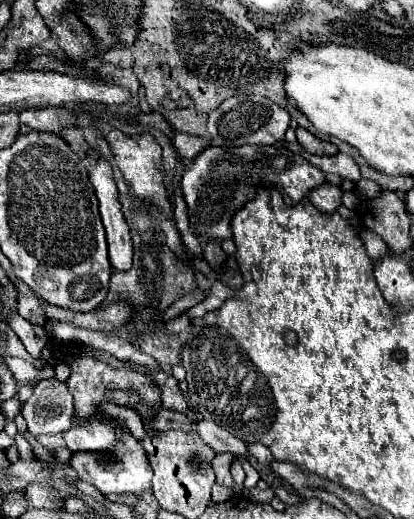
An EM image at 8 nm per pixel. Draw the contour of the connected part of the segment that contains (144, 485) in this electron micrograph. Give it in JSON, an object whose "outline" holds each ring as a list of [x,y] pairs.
{"outline":[[[127,431],[127,437],[123,443],[115,443],[115,449],[111,455],[107,453],[73,453],[69,459],[69,465],[77,471],[81,481],[87,481],[95,485],[103,495],[111,493],[145,493],[151,489],[151,477],[153,471],[149,467],[147,455],[139,441]]]}

